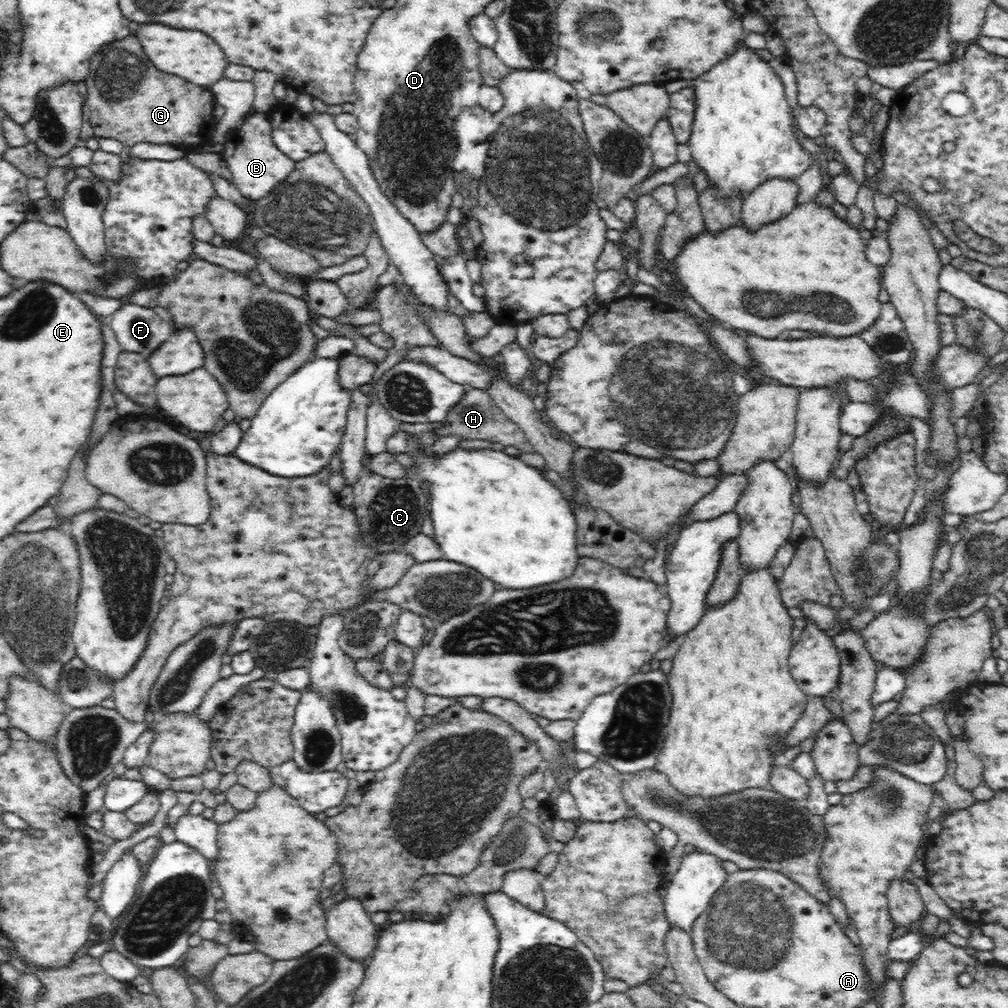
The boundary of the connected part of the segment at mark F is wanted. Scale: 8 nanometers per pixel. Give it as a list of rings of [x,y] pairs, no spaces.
[[[124,303],[106,319],[123,350],[140,352],[149,357],[174,332],[150,308]]]

